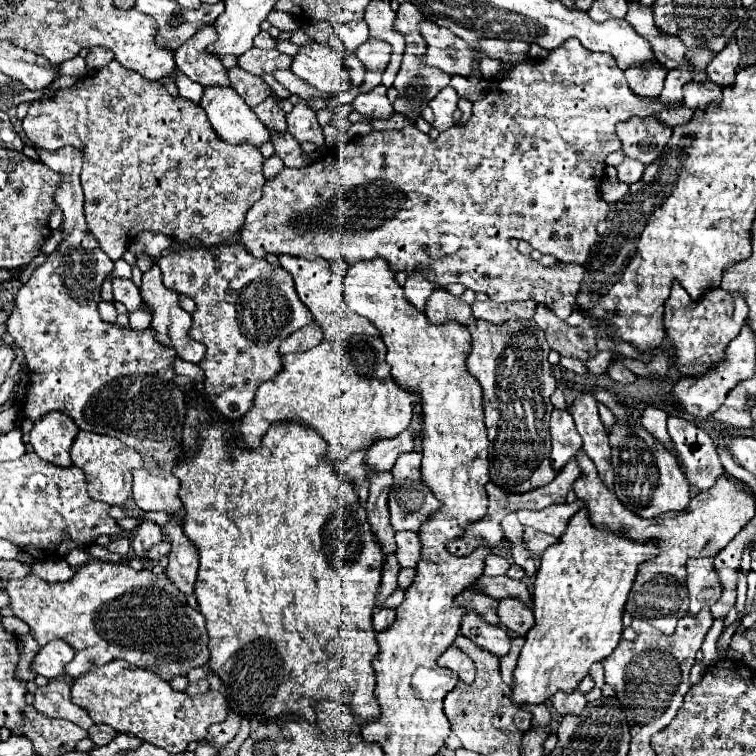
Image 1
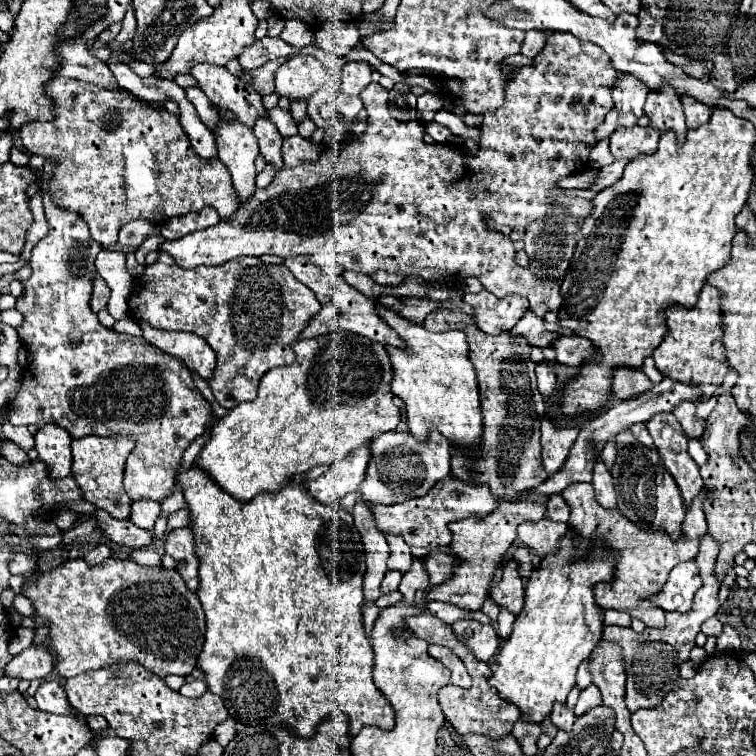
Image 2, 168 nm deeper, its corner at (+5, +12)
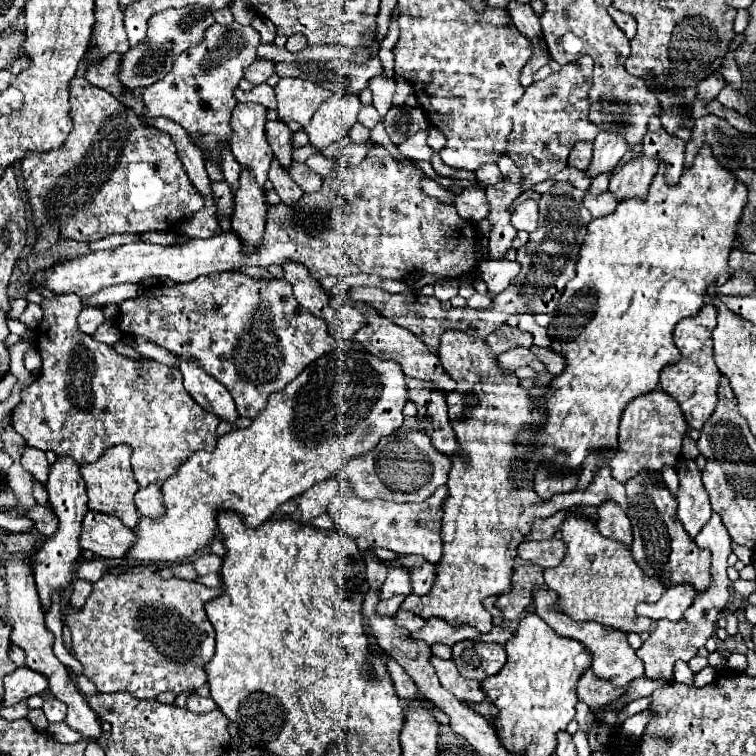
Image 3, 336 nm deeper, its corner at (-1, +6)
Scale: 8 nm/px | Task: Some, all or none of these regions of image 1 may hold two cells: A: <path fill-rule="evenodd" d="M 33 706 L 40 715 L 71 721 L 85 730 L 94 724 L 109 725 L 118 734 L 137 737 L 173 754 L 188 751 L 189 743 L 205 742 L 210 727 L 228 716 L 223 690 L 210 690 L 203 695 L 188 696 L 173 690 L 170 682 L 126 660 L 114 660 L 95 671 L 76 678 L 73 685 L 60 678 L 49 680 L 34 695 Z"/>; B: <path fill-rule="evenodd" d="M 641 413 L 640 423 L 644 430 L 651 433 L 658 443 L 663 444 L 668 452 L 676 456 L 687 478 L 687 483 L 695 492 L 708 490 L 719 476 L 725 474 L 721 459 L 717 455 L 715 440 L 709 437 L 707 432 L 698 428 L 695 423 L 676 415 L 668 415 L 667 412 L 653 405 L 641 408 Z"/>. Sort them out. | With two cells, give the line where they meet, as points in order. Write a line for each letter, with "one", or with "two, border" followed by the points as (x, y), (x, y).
A: two, border (70, 686), (71, 700), (79, 705), (94, 723)
B: two, border (668, 415), (666, 427), (677, 457)

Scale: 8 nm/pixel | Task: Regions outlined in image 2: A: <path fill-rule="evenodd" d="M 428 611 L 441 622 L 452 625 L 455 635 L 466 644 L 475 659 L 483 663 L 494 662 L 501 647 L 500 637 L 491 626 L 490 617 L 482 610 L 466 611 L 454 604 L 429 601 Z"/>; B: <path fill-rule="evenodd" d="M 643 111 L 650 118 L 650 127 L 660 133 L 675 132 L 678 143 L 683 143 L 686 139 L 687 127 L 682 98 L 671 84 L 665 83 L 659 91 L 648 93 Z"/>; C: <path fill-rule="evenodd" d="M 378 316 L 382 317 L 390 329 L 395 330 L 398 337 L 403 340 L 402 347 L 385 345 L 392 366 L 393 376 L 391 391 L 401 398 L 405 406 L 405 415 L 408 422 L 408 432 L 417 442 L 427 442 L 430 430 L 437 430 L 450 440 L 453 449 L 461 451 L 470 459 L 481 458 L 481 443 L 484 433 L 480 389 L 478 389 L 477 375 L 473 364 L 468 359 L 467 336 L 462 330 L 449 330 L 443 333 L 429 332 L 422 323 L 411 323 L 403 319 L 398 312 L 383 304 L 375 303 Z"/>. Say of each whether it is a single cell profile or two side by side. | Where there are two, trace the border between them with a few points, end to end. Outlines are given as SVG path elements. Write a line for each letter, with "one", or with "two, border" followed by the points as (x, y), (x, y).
A: two, border (451, 624), (460, 618), (473, 618), (482, 623), (489, 624)
B: one
C: one

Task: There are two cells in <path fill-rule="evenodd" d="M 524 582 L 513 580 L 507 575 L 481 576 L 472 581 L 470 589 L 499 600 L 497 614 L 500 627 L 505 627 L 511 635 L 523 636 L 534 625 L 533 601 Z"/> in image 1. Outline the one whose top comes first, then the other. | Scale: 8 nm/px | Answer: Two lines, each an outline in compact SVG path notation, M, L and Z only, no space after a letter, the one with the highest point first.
M507 575L502 576L481 576L472 581L470 589L490 596L494 600L503 600L506 598L518 597L525 605L533 607L532 595L525 586L524 582L513 580Z
M518 597L499 600L497 614L500 627L505 627L511 635L525 637L535 622L532 607L525 605Z

